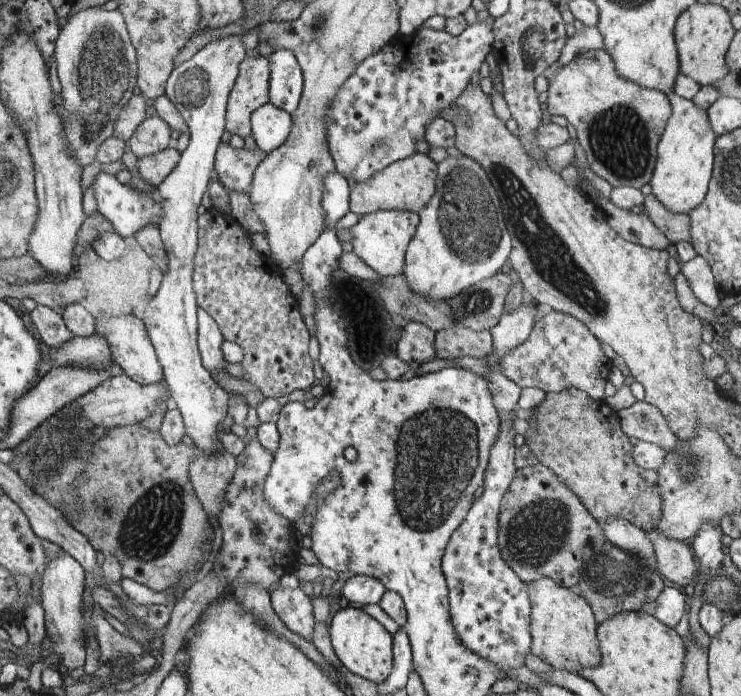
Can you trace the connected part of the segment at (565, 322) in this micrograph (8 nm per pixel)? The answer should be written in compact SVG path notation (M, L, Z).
M552 310L538 320L529 339L501 359L499 370L521 390L537 387L546 394L560 393L572 387L588 393L594 401L604 403L610 365L601 342L590 333L588 326L568 313Z

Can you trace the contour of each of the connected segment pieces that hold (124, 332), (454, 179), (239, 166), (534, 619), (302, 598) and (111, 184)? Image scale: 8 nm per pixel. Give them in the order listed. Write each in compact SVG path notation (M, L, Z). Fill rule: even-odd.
M121 315L102 318L96 324L96 333L107 338L113 356L113 362L121 373L132 378L137 384L150 385L164 379L164 368L157 357L156 346L150 341L145 322L136 316Z
M448 156L437 164L436 195L422 208L420 224L405 256L405 271L409 288L418 295L446 301L481 280L502 273L510 265L513 252L513 236L509 222L502 209L502 198L498 195L486 169L469 157Z
M222 143L217 152L214 175L219 177L226 190L244 193L266 155L259 149L238 150L229 143Z
M549 577L528 583L530 594L532 655L540 657L555 670L580 673L584 668L601 664L600 642L593 608L575 589L558 585Z
M280 584L269 592L272 609L284 625L291 632L311 641L315 626L311 597L306 596L300 587L293 590Z
M101 172L94 180L91 190L96 200L96 211L100 212L100 215L104 216L107 222L110 222L114 232L122 238L132 237L148 224L159 224L161 220L163 211L159 192L156 188L153 188L151 192L140 192L140 190L136 190L136 188L132 188L130 185L122 185L117 180L117 176Z

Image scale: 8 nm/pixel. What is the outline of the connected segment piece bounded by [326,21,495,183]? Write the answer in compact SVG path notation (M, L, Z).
M492 21L476 22L460 35L420 26L409 36L398 33L376 55L362 62L346 80L327 113L327 143L335 170L346 179L356 180L356 183L365 182L385 171L390 164L424 149L425 129L438 117L438 110L454 106L492 50L492 42L495 42Z

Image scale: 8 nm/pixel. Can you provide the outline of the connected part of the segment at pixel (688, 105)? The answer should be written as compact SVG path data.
M674 92L669 93L668 98L671 105L671 116L657 145L657 162L649 184L652 187L652 195L671 212L688 215L700 205L708 193L715 160L714 146L717 135L710 125L706 109L699 108L691 100L681 98Z

